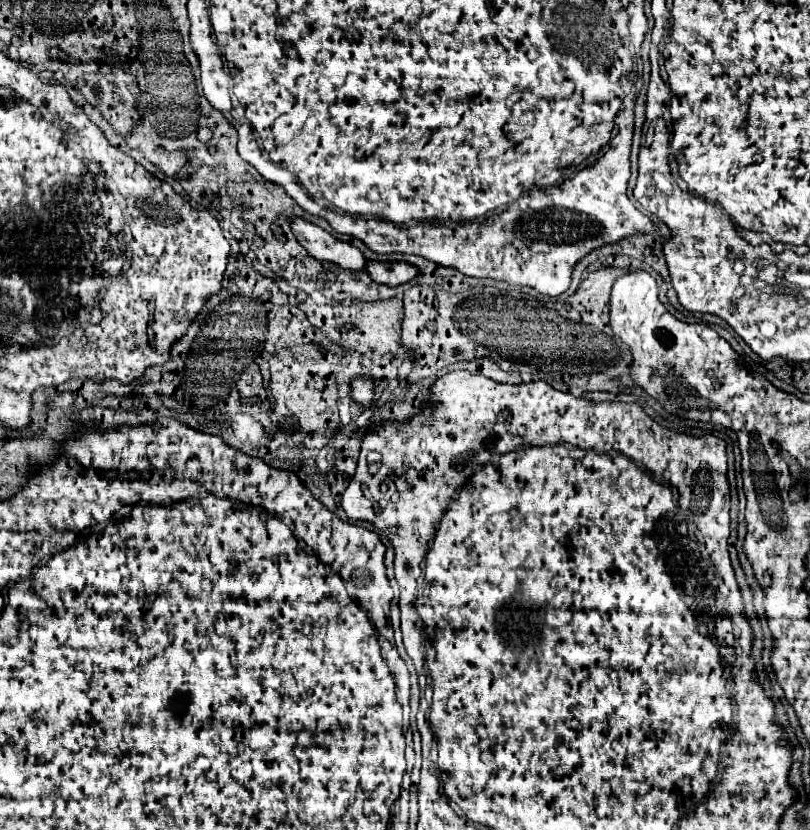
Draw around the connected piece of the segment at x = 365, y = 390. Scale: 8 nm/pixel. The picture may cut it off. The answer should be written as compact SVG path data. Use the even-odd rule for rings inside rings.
M356 376L350 382L350 396L356 402L360 402L364 408L370 408L372 398L374 398L374 388L376 388L374 376Z

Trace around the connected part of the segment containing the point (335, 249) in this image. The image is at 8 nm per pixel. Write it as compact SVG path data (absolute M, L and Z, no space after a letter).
M300 218L292 220L292 232L312 258L322 262L332 262L344 270L354 270L354 272L366 270L368 262L364 254L356 246L334 238L330 232Z

